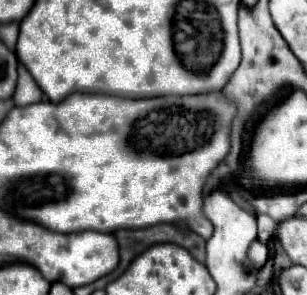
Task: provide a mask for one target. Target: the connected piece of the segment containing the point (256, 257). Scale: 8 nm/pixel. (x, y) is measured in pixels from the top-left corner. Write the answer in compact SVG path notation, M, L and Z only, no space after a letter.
M254 242L250 246L250 260L254 262L256 268L262 268L262 264L266 264L268 260L268 246L262 242Z

